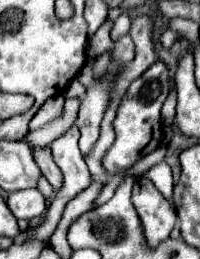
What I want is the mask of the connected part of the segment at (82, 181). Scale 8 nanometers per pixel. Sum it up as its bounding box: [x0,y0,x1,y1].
[31,126,91,242]

